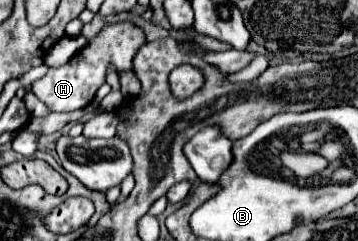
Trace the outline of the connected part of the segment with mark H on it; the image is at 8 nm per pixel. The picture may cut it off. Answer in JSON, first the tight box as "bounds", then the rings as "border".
{"bounds":[30,22,144,112],"border":[[[130,22],[108,24],[94,40],[90,40],[84,50],[78,52],[76,58],[60,68],[48,70],[46,76],[32,82],[30,92],[34,92],[48,106],[50,112],[72,112],[86,108],[94,100],[96,90],[104,84],[108,64],[114,64],[118,70],[132,70],[132,58],[144,42],[144,32]]]}

